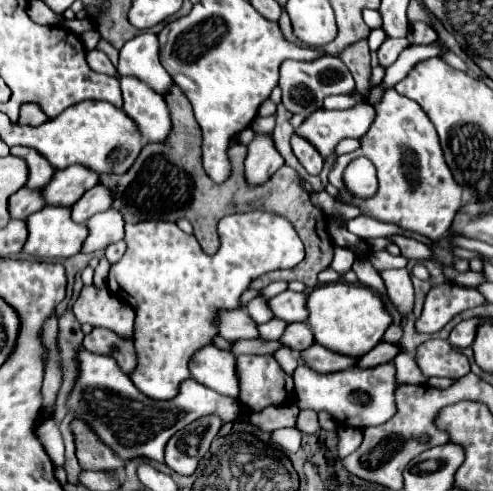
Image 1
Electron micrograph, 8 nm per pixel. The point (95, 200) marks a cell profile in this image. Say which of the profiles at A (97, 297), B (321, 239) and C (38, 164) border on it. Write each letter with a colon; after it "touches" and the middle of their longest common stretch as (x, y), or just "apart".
A: apart
B: touches (112, 191)
C: apart

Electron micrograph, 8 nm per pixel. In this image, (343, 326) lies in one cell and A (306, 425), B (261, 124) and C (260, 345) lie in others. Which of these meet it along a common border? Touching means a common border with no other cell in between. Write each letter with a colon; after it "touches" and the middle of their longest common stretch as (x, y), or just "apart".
A: apart
B: apart
C: apart

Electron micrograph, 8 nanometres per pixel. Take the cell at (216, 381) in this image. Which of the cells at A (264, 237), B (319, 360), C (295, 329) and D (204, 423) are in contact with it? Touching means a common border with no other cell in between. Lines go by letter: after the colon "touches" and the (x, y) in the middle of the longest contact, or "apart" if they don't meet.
A: touches (192, 358)
B: apart
C: apart
D: apart

